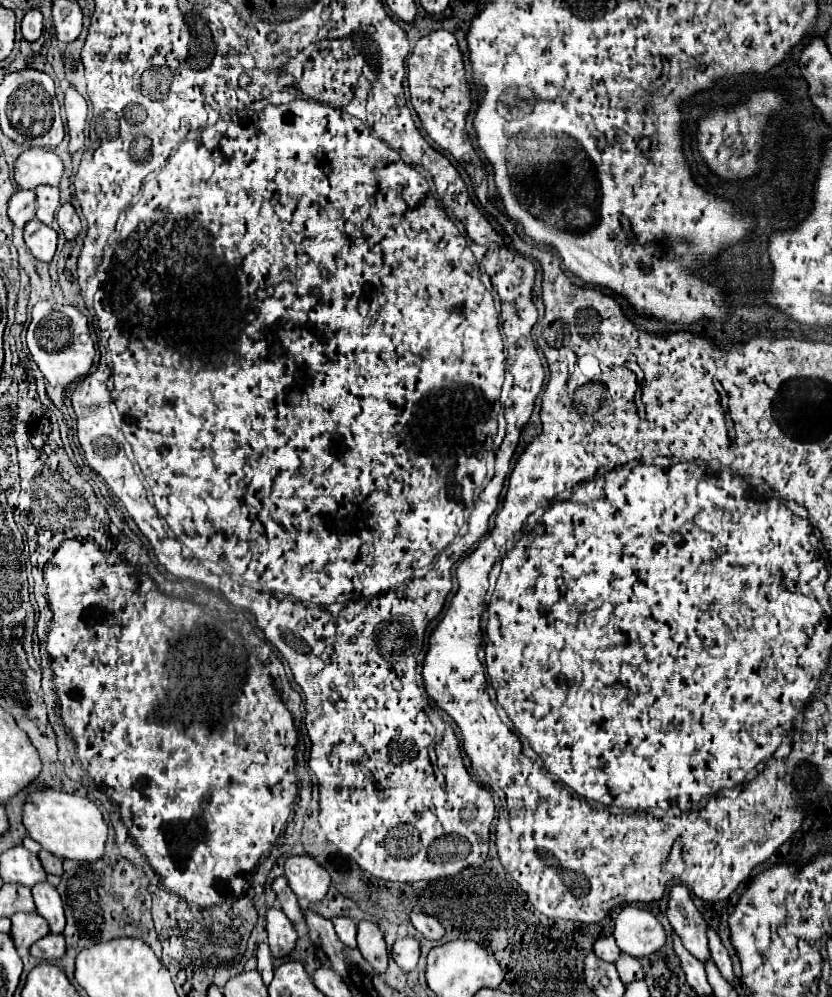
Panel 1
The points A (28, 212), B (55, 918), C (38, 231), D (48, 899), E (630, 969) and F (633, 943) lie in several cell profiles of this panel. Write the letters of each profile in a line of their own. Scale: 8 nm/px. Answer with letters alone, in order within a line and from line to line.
A
B D
C
E
F

